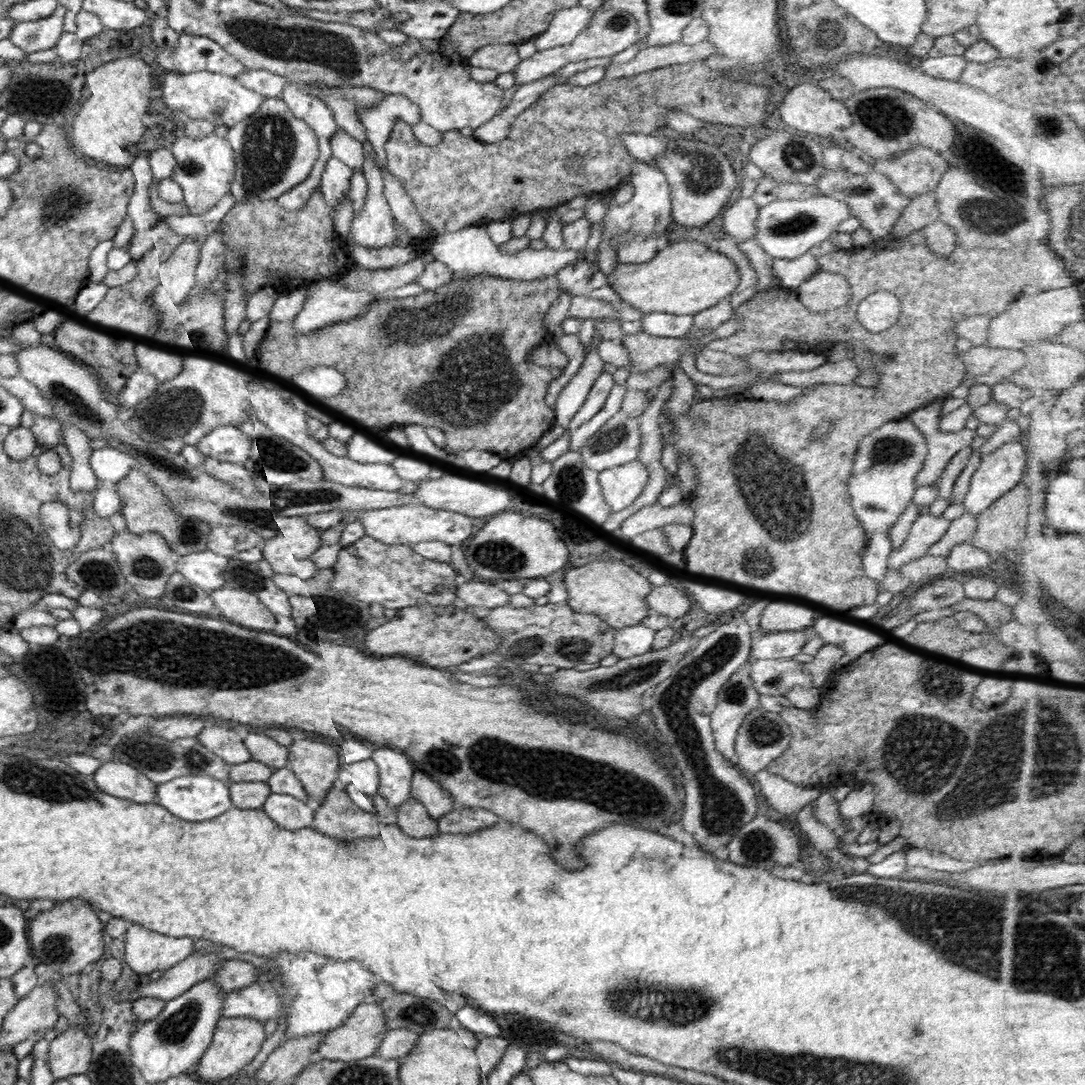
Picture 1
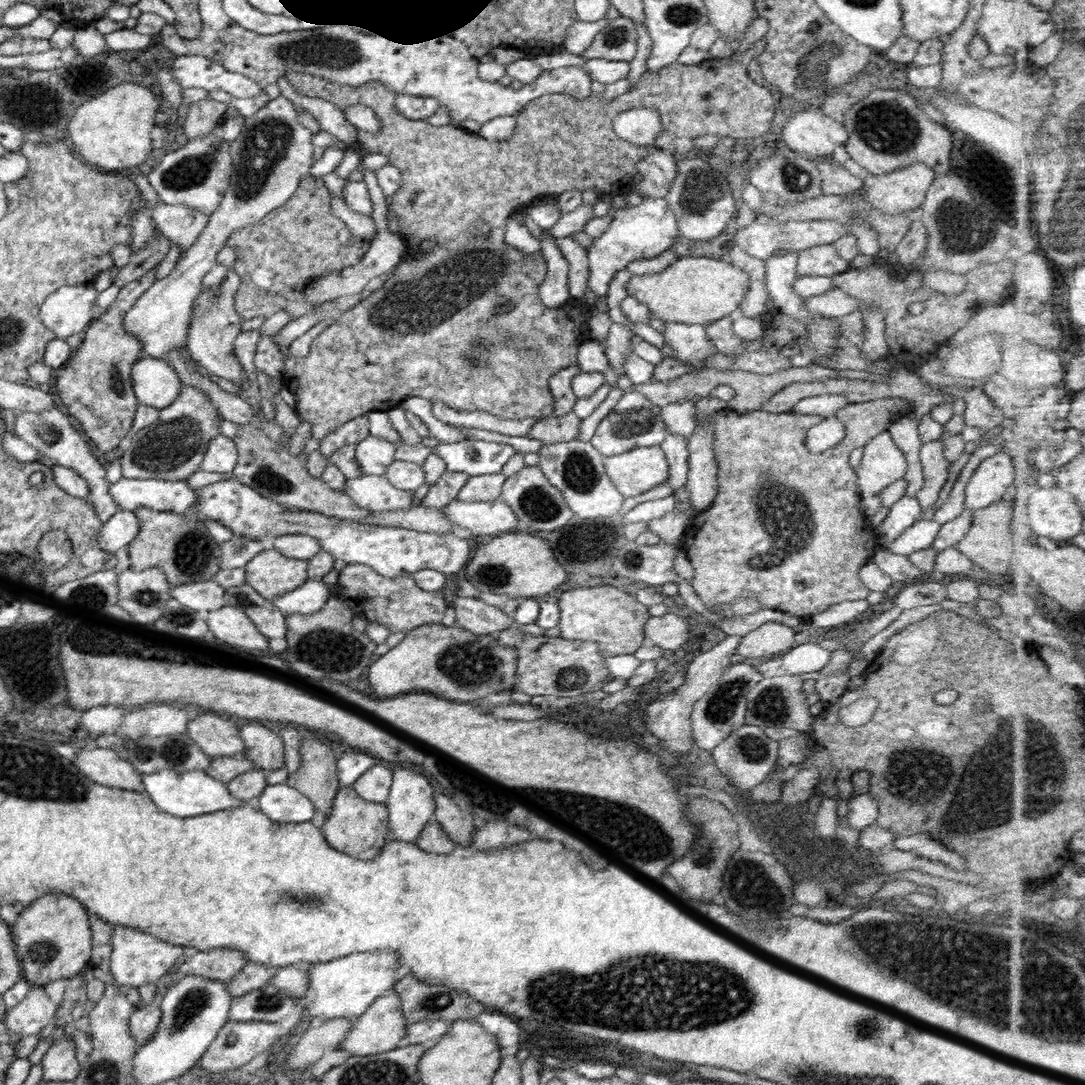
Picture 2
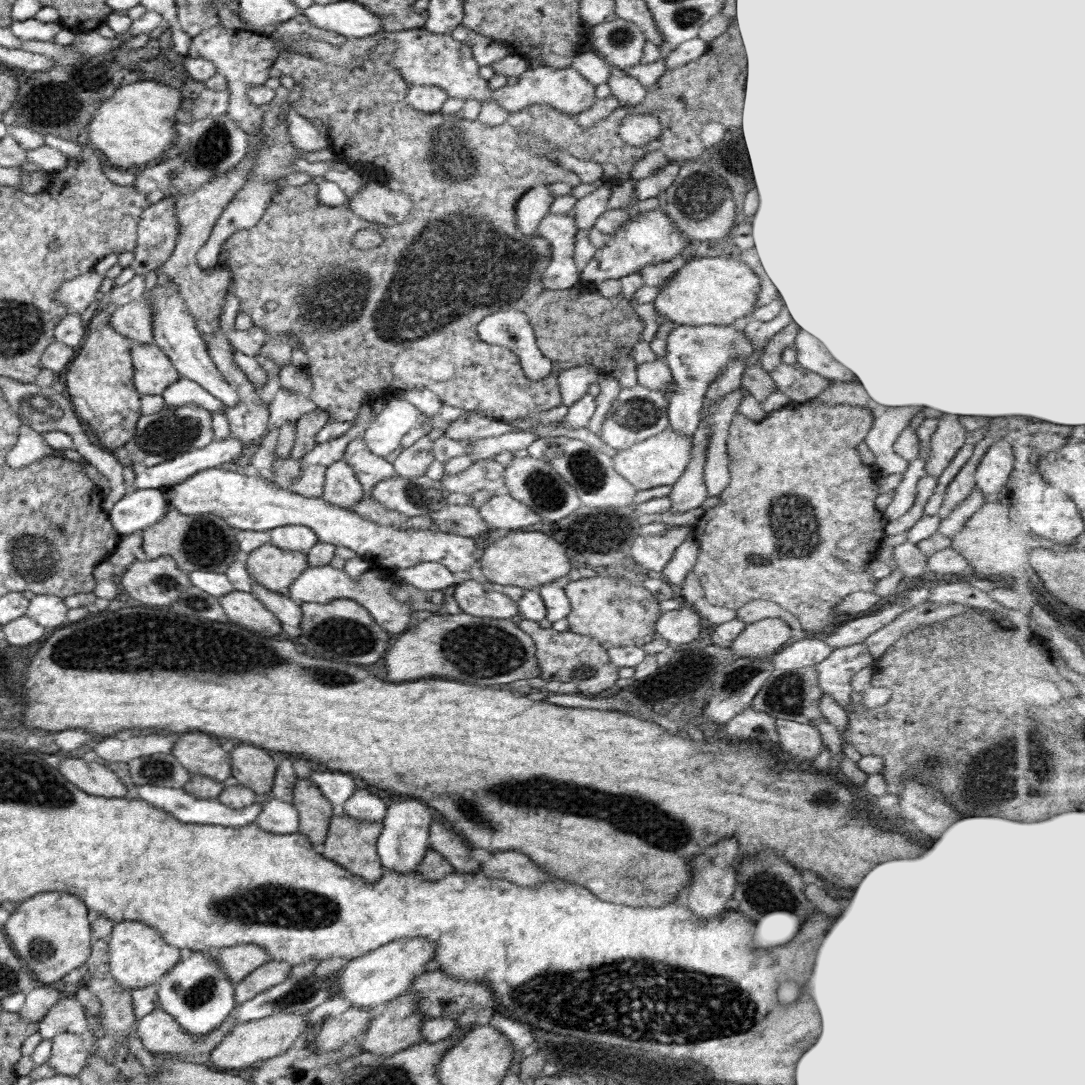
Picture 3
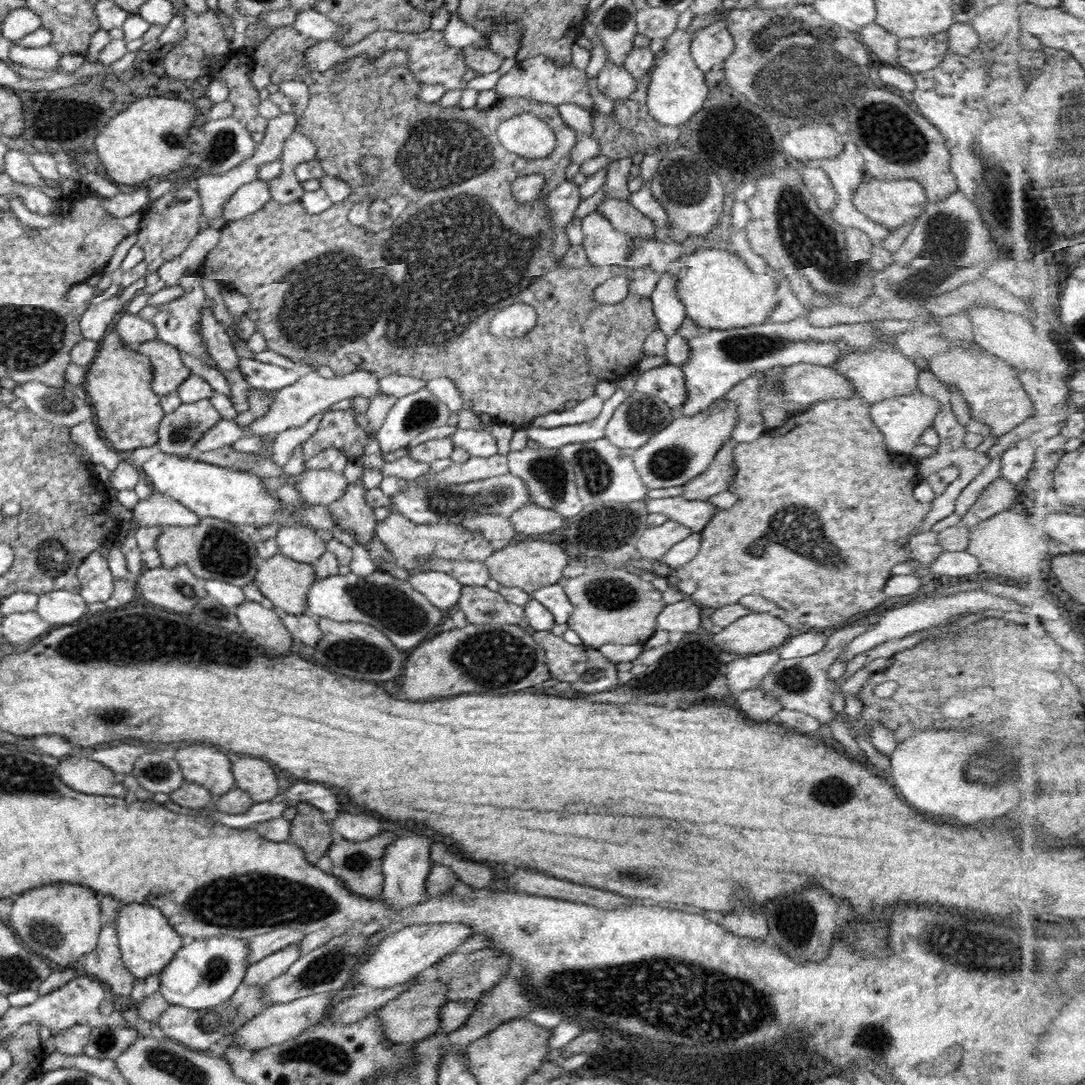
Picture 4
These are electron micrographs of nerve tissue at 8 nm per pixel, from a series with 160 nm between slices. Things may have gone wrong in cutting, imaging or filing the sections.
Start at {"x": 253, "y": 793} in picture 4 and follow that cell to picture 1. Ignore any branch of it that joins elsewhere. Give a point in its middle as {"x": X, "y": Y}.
{"x": 263, "y": 749}

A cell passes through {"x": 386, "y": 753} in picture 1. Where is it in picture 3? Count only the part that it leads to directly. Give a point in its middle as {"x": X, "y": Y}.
{"x": 404, "y": 841}

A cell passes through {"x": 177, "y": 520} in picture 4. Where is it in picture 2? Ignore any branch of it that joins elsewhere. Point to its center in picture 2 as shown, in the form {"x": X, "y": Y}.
{"x": 123, "y": 527}

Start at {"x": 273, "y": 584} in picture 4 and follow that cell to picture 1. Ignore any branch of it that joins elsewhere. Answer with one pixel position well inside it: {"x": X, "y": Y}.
{"x": 293, "y": 537}

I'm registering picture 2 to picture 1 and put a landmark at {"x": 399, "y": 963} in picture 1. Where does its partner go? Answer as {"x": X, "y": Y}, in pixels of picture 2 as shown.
{"x": 402, "y": 960}

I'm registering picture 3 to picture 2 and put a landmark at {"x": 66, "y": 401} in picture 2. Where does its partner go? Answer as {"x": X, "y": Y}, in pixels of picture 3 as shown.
{"x": 73, "y": 386}

